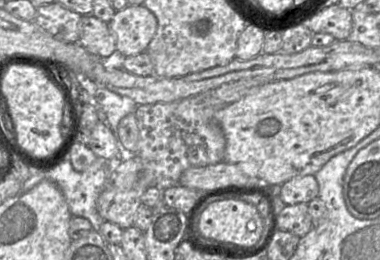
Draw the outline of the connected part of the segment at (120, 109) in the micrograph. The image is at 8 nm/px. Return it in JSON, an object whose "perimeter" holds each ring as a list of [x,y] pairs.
{"perimeter":[[[77,75],[81,89],[85,89],[104,108],[107,120],[103,121],[117,138],[117,127],[122,118],[134,113],[138,104],[131,98],[119,95],[104,87],[97,87],[94,82],[84,75]]]}

